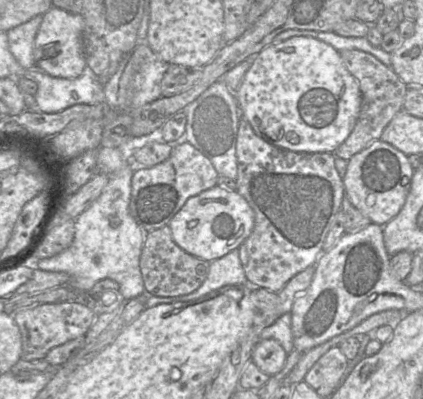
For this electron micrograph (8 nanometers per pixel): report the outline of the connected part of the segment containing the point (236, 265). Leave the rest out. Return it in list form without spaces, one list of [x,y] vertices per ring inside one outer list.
[[[238,249],[210,262],[209,271],[205,281],[194,292],[178,297],[156,297],[147,294],[145,307],[152,308],[160,304],[193,301],[211,293],[215,293],[227,286],[245,286],[250,290],[261,288],[252,284],[246,278]]]

